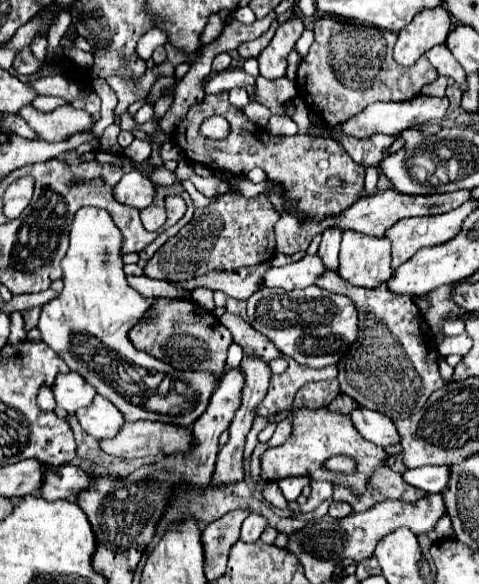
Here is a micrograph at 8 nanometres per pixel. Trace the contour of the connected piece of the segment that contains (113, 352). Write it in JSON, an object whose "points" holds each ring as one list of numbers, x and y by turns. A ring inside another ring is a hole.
{"points":[[81,208,71,224,71,244,69,250,61,262,63,266,63,280,65,288,59,298,51,300,49,304,43,306,41,318,39,318,39,332,41,338,65,360,65,364,81,374,87,382,91,382,97,392,113,402,119,412,123,412,125,422,137,422,137,420,153,420,153,422,169,422,169,424,181,424,181,426,191,426,207,408,209,398,213,390,217,388,219,380,227,374,227,370,237,368,241,364,243,352,237,344,231,344,229,348,229,358,221,374,211,374,211,372,179,372,171,368,167,362,155,360,147,352,137,350,129,338,127,332,141,320,141,316,149,310,149,306,157,298,143,298,139,292,135,292,127,282,125,282,125,272,123,272,123,260,119,256,121,250,121,232,113,224,111,216,101,210,101,208],[171,396,171,404,163,404,163,398]]}

